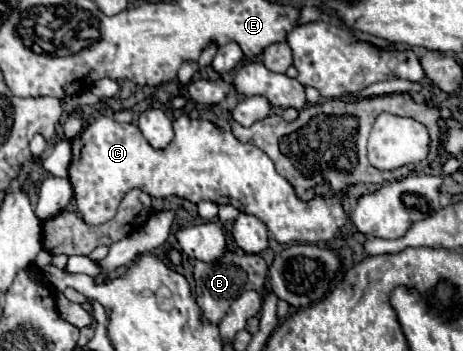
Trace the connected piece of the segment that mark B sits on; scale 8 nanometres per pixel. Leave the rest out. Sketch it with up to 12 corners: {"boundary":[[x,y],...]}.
{"boundary":[[228,253],[194,263],[196,303],[220,323],[246,289],[262,289],[266,261]]}

